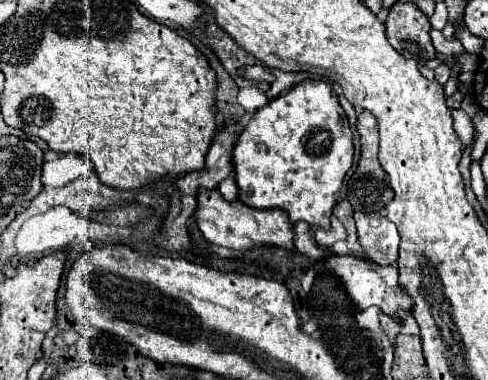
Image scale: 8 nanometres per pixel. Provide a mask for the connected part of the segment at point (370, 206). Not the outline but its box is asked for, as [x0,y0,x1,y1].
[346,110,394,212]

